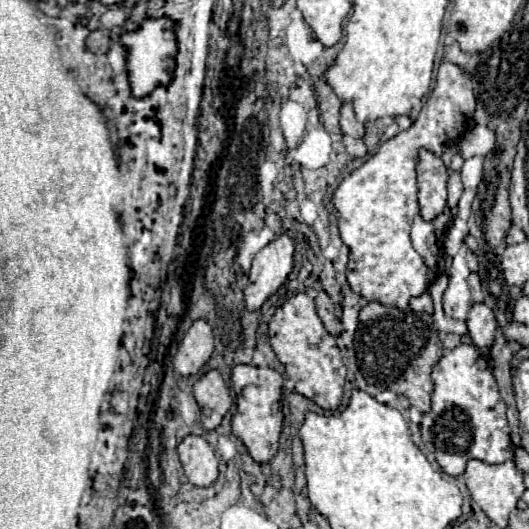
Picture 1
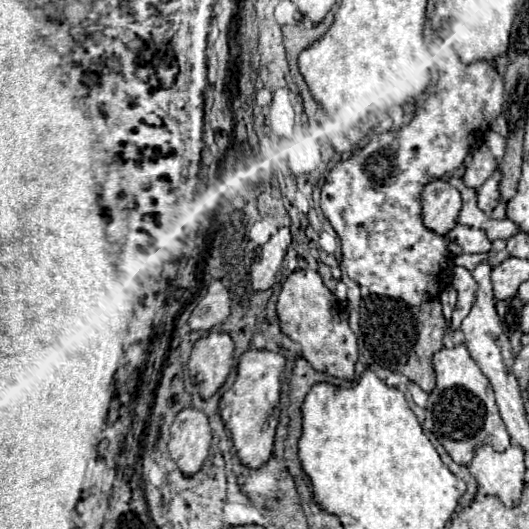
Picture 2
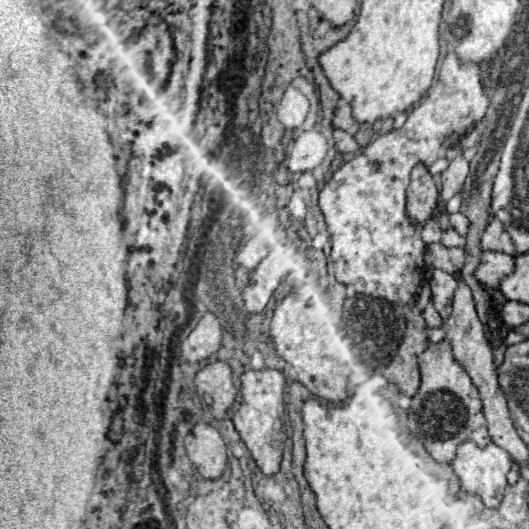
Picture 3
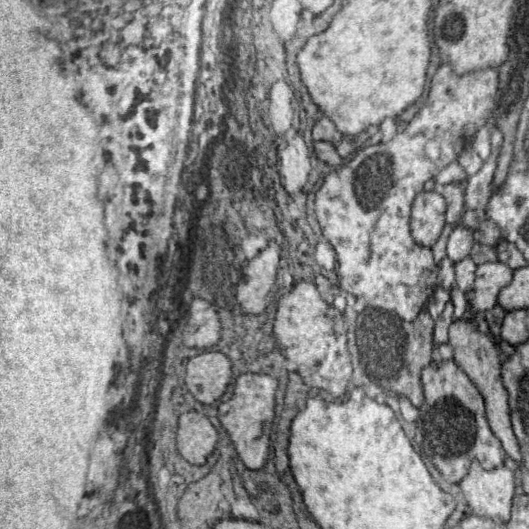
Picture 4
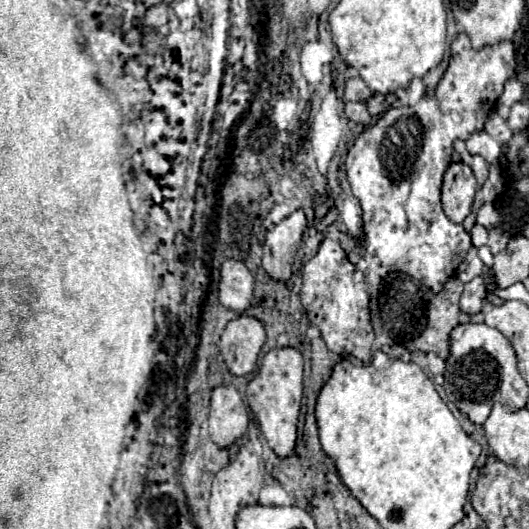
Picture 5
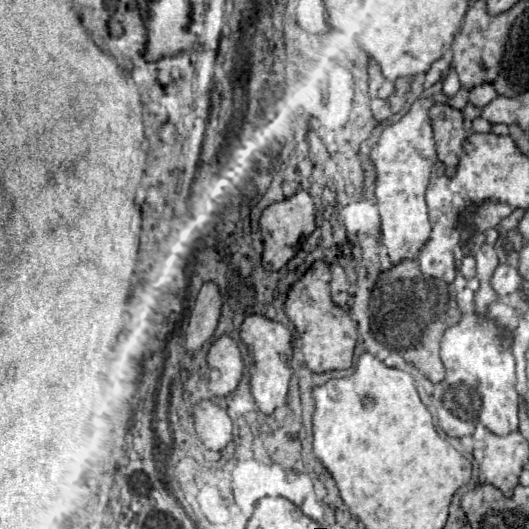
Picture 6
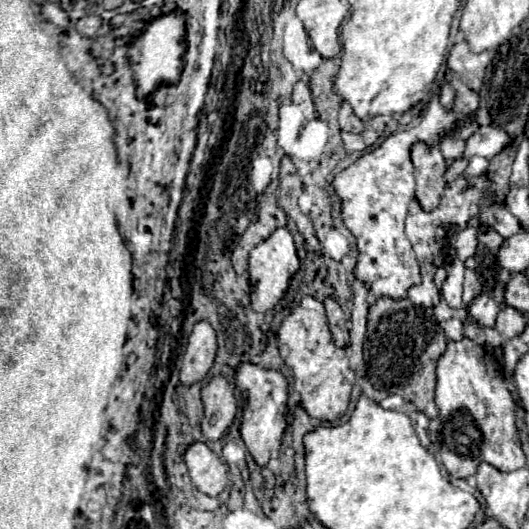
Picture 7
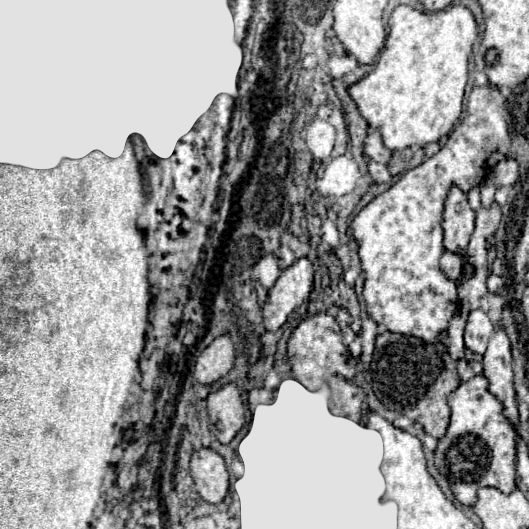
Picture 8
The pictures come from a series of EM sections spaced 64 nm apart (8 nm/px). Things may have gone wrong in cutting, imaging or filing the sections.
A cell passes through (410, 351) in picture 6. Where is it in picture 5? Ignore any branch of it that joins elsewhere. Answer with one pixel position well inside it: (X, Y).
(423, 321)

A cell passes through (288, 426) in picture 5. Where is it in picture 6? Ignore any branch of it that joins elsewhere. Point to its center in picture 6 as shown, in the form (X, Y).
(271, 343)

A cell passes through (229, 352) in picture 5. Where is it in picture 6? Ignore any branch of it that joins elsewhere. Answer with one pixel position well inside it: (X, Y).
(224, 354)

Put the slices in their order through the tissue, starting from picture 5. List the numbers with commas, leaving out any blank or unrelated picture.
5, 4, 2, 3, 8, 1, 7, 6

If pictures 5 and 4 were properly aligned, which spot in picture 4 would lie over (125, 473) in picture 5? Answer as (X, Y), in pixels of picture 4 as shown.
(90, 501)

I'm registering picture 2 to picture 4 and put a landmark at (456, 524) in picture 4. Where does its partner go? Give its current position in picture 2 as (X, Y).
(465, 505)

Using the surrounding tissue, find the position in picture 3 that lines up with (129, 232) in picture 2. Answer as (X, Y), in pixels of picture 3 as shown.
(137, 236)

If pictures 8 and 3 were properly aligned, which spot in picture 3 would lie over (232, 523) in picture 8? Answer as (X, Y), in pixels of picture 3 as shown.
(234, 502)

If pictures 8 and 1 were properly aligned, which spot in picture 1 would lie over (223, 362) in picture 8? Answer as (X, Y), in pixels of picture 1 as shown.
(203, 343)

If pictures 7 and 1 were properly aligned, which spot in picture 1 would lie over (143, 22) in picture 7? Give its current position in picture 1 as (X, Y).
(135, 24)

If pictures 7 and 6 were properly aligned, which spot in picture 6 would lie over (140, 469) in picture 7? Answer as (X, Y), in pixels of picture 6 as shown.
(143, 420)

